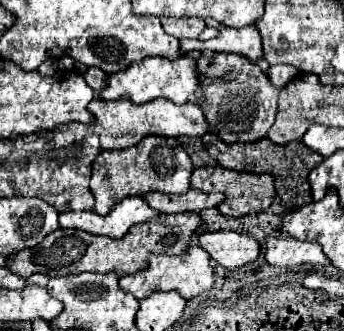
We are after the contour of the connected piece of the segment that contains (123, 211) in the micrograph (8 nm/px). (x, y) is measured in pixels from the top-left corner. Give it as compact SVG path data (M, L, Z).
M125 197L115 205L109 215L99 215L95 211L65 211L59 215L59 225L67 229L81 229L93 235L107 235L113 239L123 237L131 225L153 219L157 213L151 209L143 197Z

